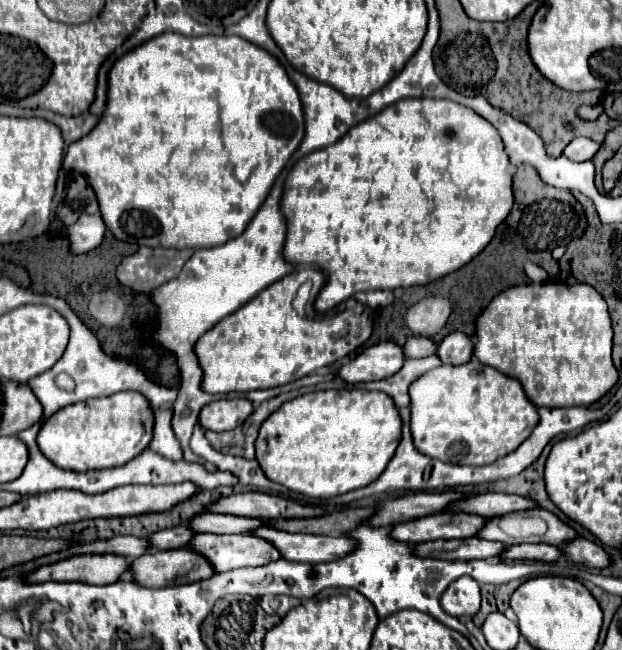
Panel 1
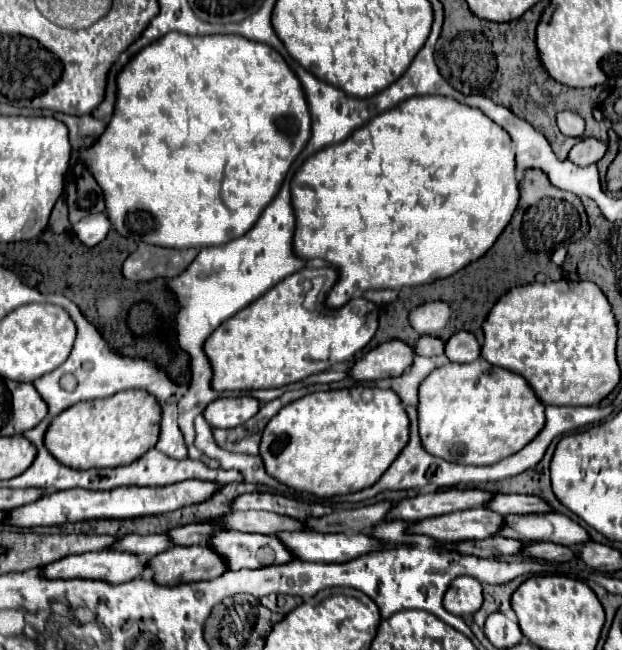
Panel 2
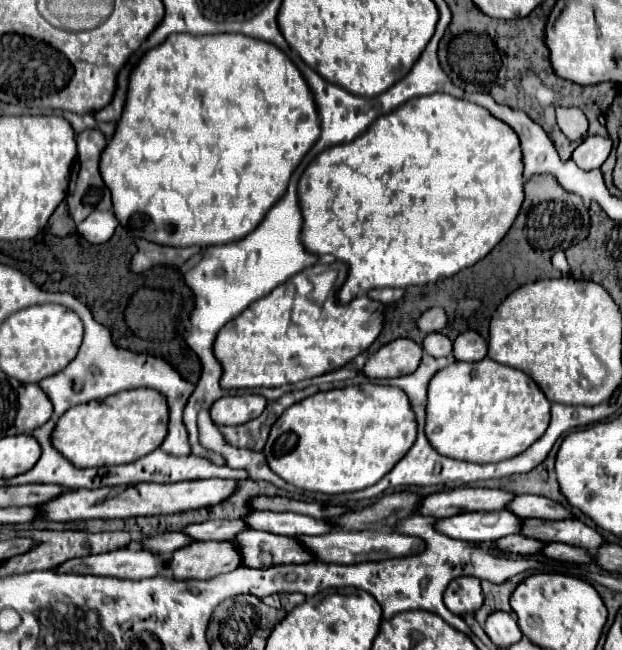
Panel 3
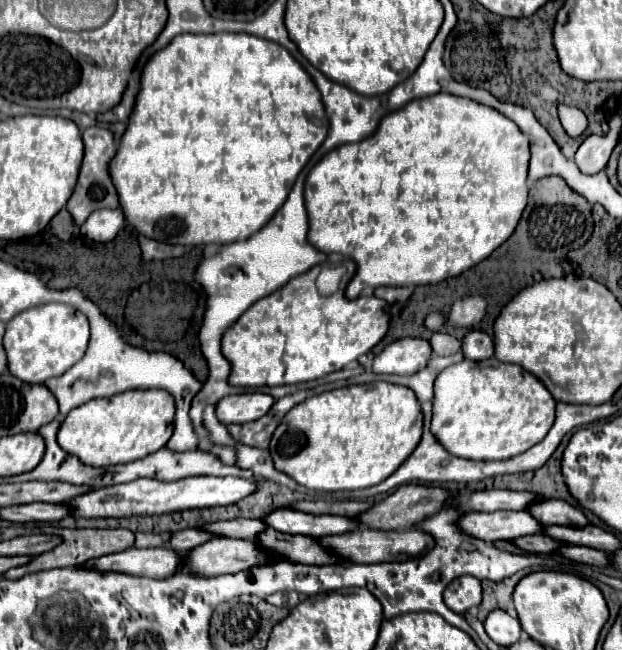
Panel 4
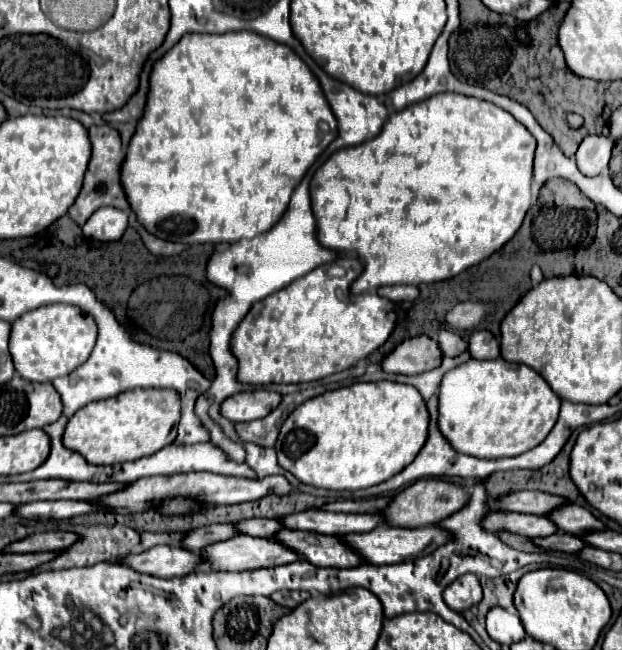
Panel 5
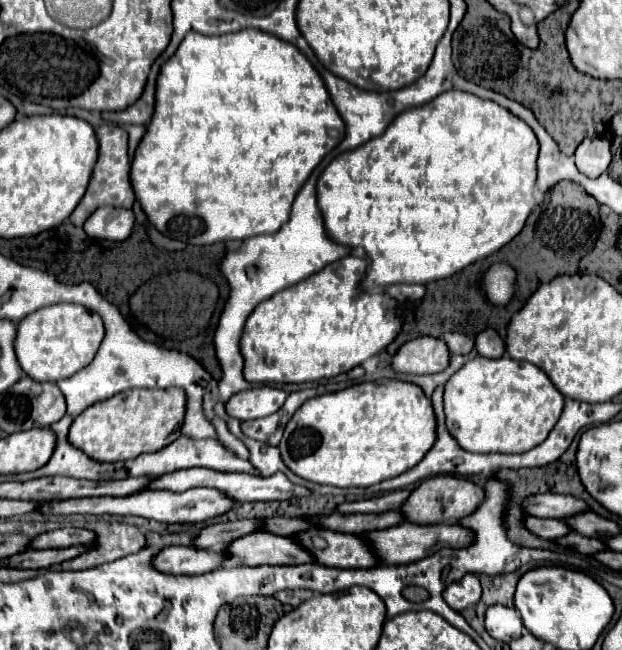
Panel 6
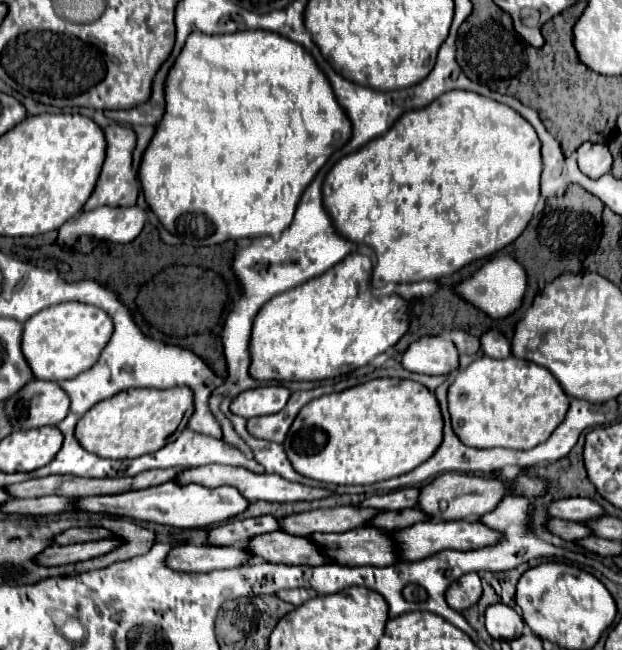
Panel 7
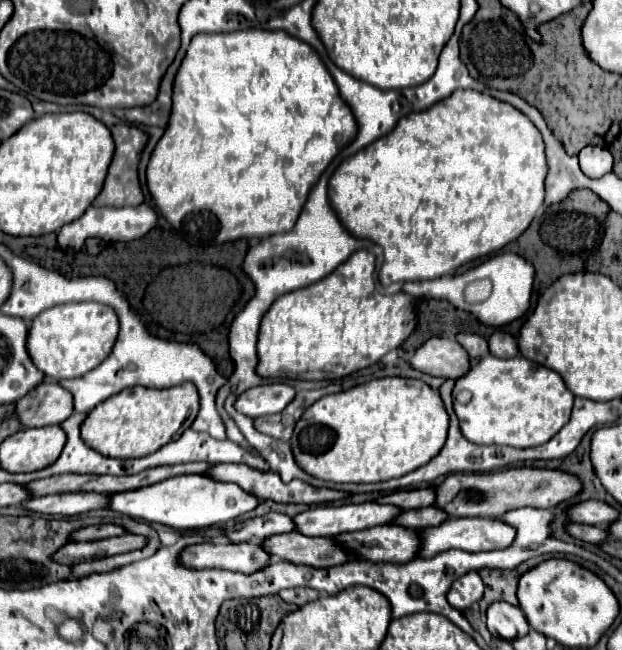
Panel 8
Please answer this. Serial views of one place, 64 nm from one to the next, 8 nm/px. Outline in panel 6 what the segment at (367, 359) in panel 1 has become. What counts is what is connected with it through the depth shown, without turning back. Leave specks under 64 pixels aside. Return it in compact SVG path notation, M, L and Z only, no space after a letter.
M420 336L406 342L392 358L392 366L406 374L436 374L448 368L450 348L442 338Z

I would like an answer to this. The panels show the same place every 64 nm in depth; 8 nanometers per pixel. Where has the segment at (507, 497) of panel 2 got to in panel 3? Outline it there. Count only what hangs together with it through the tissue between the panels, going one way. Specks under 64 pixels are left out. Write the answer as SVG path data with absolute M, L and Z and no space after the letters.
M518 496L508 510L516 512L522 518L538 518L538 520L572 520L572 512L564 508L560 502L554 502L544 496Z

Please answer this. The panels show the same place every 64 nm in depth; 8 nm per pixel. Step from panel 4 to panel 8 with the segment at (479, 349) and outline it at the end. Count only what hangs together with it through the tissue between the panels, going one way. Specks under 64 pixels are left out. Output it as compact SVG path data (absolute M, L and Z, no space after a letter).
M496 330L490 336L488 344L490 344L490 354L496 356L496 358L514 358L514 356L520 354L516 338L510 332L504 332L504 330Z

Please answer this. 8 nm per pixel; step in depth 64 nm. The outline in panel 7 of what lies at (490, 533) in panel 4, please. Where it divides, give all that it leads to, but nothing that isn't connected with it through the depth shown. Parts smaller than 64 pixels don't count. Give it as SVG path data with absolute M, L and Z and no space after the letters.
M552 518L550 520L550 530L554 532L554 534L558 534L560 538L564 538L564 540L582 540L582 538L588 538L588 536L592 536L592 532L590 532L590 528L586 526L586 524L582 524L582 522L568 522L568 520L560 520L560 518Z

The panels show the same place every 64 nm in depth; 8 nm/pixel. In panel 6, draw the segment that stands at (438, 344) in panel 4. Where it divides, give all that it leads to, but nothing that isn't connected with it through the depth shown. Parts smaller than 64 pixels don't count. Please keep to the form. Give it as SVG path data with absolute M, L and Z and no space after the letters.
M448 332L448 334L444 334L444 340L448 342L448 348L452 348L452 354L468 356L470 352L474 352L474 340L468 338L466 334Z

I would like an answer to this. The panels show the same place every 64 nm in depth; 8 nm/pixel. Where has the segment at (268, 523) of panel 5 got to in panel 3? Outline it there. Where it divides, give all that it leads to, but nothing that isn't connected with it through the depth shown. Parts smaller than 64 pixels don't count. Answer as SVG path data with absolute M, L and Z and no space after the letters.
M208 520L202 524L190 524L184 532L196 542L204 540L234 540L240 532L248 530L244 520Z

